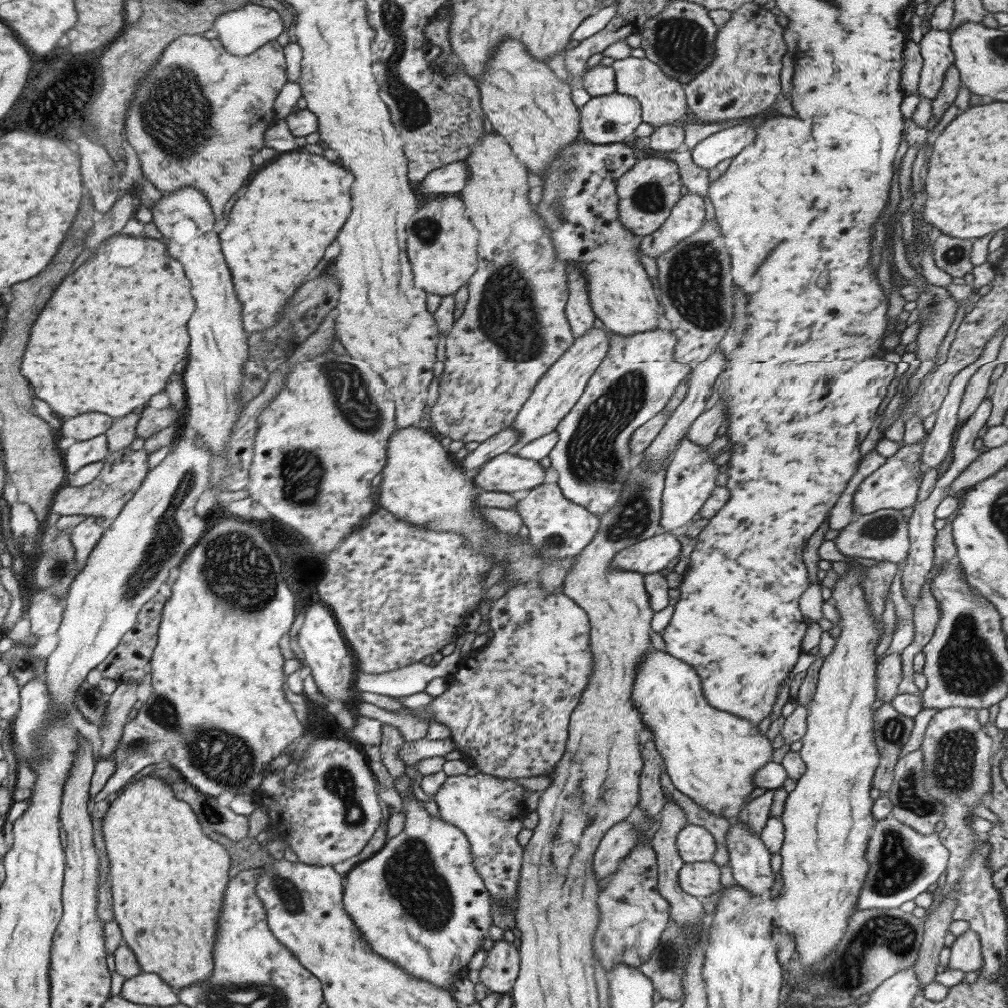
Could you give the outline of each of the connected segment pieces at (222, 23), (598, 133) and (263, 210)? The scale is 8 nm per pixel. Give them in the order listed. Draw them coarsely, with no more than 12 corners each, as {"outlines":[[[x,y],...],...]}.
{"outlines":[[[256,4],[224,12],[213,29],[230,54],[248,56],[284,30]],[[614,91],[579,108],[580,136],[628,141],[643,122],[640,102]],[[286,152],[220,232],[248,333],[276,324],[354,176]]]}

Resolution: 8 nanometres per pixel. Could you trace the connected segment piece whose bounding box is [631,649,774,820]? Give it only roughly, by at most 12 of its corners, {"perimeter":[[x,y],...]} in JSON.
{"perimeter":[[648,651],[631,701],[672,784],[729,820],[772,761],[758,724],[710,706]]}

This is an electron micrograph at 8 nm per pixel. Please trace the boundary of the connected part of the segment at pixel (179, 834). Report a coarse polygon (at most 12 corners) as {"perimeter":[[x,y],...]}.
{"perimeter":[[170,781],[102,833],[114,920],[143,973],[212,974],[230,856]]}

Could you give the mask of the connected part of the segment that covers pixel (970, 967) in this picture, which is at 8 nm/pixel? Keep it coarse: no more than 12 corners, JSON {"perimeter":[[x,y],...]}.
{"perimeter":[[968,929],[951,946],[948,968],[983,968],[981,940]]}

